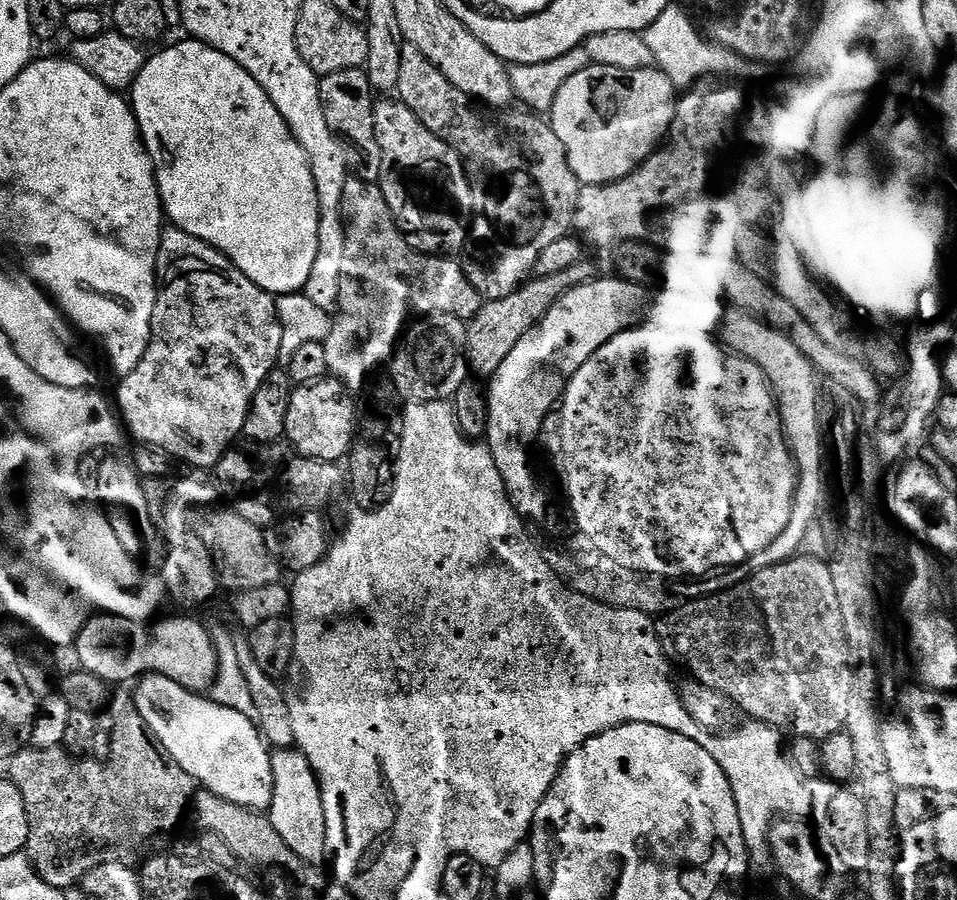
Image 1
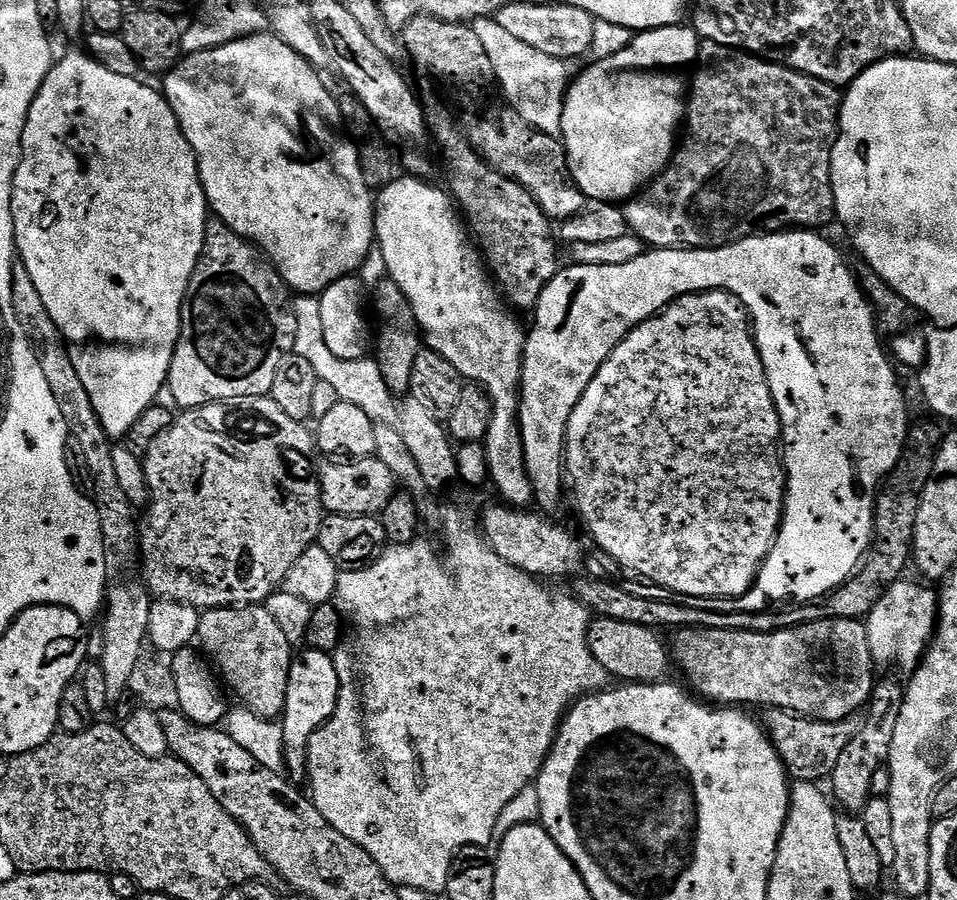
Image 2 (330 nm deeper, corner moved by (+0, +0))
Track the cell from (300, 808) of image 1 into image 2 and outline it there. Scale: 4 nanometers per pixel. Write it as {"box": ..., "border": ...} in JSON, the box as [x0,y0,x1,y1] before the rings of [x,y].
{"box":[279,647,340,781],"border":[[[305,647],[292,657],[290,678],[286,682],[286,706],[279,721],[284,739],[284,767],[293,781],[305,779],[308,770],[308,747],[313,734],[328,721],[338,706],[340,683],[336,661],[327,652]]]}

